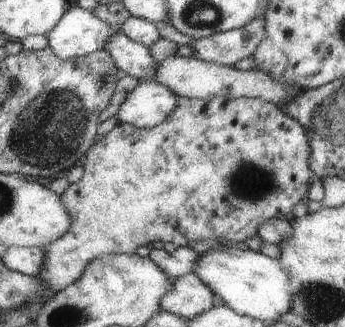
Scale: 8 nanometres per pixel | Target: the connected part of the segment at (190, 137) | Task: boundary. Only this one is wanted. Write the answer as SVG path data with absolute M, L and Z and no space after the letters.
M219 96L211 99L191 99L189 97L181 97L180 104L177 104L168 119L163 123L157 124L151 128L137 128L132 124L117 123L114 128L109 131L101 139L95 143L91 150L86 154L85 176L76 183L71 183L69 188L62 194L65 204L68 204L69 210L73 213L73 226L68 234L63 238L53 242L51 246L45 247L47 250L47 262L45 268L41 268L41 272L37 274L37 278L45 280L55 292L53 296L63 292L72 284L76 283L88 270L89 264L94 260L108 254L133 254L139 246L147 246L155 240L161 242L173 242L175 246L185 247L191 242L199 242L199 240L221 240L226 244L234 244L236 242L245 242L247 238L251 238L257 234L257 228L272 218L285 219L291 213L295 204L299 203L301 198L307 196L309 192L309 180L313 176L311 167L312 145L310 128L301 121L295 120L292 116L287 116L280 108L269 101L259 98L247 99Z

